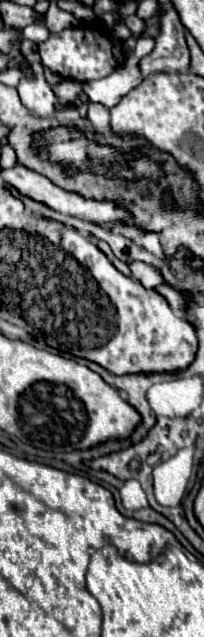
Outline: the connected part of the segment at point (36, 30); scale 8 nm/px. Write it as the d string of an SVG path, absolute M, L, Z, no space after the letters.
M36 20L30 26L26 26L22 30L22 34L24 34L24 38L28 38L32 42L44 42L44 38L48 38L50 32L48 32L48 28L46 28L46 24L42 20Z

